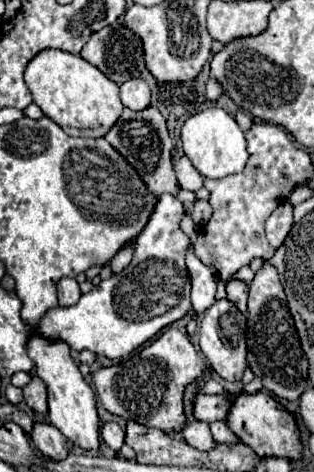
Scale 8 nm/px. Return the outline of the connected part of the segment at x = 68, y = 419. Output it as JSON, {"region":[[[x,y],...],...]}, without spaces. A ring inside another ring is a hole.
{"region":[[[31,333],[27,339],[27,353],[35,361],[35,375],[43,379],[49,393],[49,419],[67,439],[83,449],[97,449],[99,447],[99,417],[95,409],[95,393],[85,383],[83,375],[79,373],[69,345],[63,339],[43,339],[43,335]]]}

